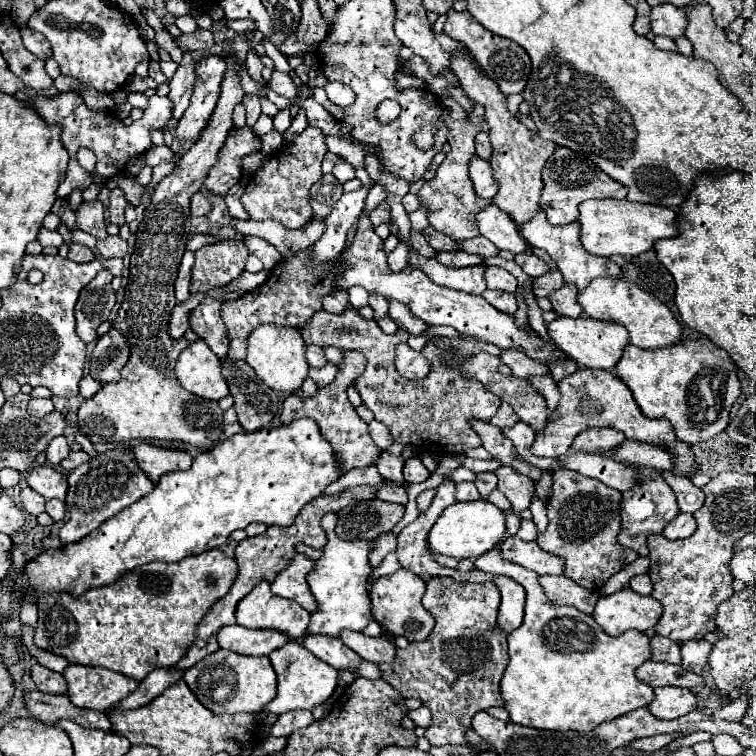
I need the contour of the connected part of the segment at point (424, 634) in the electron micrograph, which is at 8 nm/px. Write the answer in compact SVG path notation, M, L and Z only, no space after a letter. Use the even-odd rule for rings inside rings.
M399 569L393 575L379 577L369 593L371 611L373 611L375 621L381 623L393 635L403 635L409 641L425 641L435 627L435 619L421 605L423 593L425 593L425 581L419 575L409 573L407 569Z

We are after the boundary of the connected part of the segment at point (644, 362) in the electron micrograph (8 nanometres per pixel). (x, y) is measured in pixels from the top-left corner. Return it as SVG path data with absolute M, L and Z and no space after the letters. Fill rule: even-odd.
M707 337L679 341L665 349L639 349L627 345L615 373L629 385L637 405L649 419L667 419L677 439L699 445L725 431L729 411L739 397L737 369L725 349L713 345Z

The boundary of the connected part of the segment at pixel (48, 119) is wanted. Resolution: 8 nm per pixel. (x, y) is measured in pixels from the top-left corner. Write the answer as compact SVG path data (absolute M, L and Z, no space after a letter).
M59 93L55 97L33 97L33 99L25 99L29 103L29 107L47 123L47 125L61 125L61 141L65 145L65 149L69 151L69 167L67 167L67 177L65 181L59 185L57 189L57 197L59 199L67 199L75 189L85 191L91 183L93 183L93 173L85 171L77 159L75 153L79 147L87 147L95 153L97 157L97 175L107 181L111 177L117 177L117 173L125 171L125 165L129 159L143 155L153 143L149 137L149 129L161 129L165 125L165 121L171 117L171 103L167 97L149 97L149 103L143 111L143 117L139 121L133 121L133 125L123 125L123 121L115 115L115 113L107 113L107 111L93 111L85 105L85 101L75 95L75 93Z

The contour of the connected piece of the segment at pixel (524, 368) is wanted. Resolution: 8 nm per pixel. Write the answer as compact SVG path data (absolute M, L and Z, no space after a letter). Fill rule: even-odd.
M503 349L499 357L501 357L501 361L503 361L505 365L511 367L513 375L517 375L517 377L521 377L521 379L527 379L527 377L531 377L531 375L547 373L547 365L529 359L525 353L521 353L521 351L517 351L517 349Z

